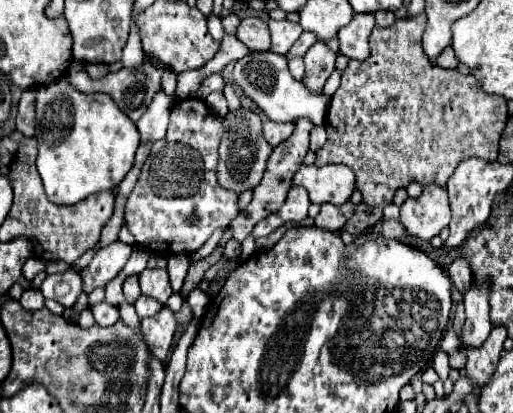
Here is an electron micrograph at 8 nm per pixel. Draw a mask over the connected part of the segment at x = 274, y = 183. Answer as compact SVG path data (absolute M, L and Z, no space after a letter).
M301 118L301 122L295 124L295 132L291 134L291 138L287 138L285 142L281 142L281 146L273 148L273 152L271 152L271 156L269 156L269 162L267 162L265 176L263 176L261 184L253 190L253 200L251 200L249 206L241 212L241 216L237 216L237 218L231 222L231 226L229 226L235 240L245 240L245 238L251 234L253 226L255 226L259 220L263 220L265 216L277 212L277 210L283 206L283 202L285 202L285 198L287 198L287 192L289 192L289 188L291 188L293 174L295 174L297 168L303 164L303 156L305 156L307 150L309 150L309 130L311 130L311 128L313 128L313 126L309 126L309 122L305 122L305 120Z

